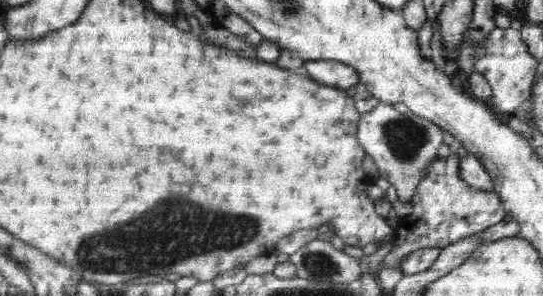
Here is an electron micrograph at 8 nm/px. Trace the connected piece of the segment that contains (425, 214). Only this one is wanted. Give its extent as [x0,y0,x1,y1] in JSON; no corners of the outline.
[382,153,506,269]

